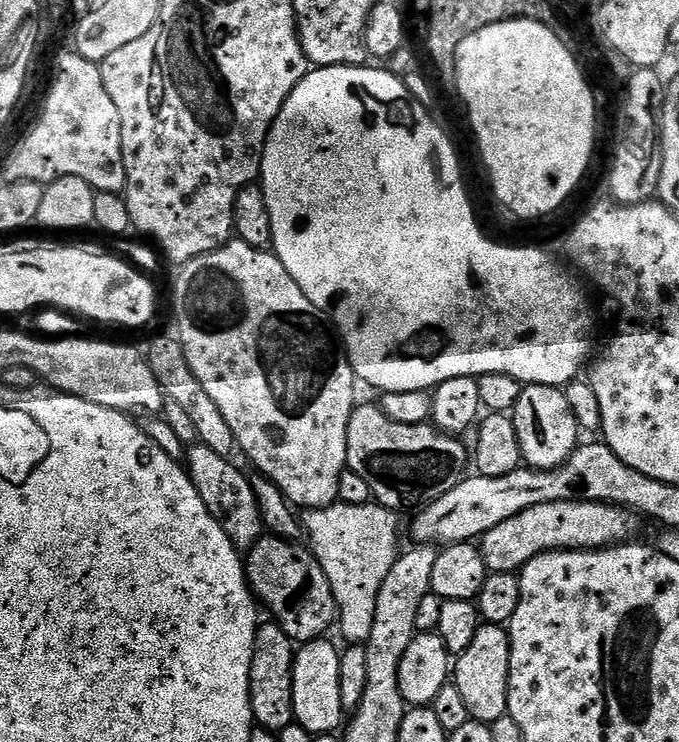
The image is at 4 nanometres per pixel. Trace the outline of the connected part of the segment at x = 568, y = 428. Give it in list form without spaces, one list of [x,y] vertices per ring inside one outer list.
[[[545,384],[527,385],[518,398],[511,417],[518,434],[523,463],[529,468],[547,470],[565,464],[578,447],[581,439],[579,436],[582,436],[582,429],[577,426],[574,414],[560,388],[551,388]]]

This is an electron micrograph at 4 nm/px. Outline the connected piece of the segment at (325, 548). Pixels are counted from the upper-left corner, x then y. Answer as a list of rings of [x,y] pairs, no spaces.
[[[337,502],[325,508],[309,508],[303,513],[302,528],[306,533],[307,547],[322,566],[330,582],[330,590],[336,599],[338,629],[340,628],[348,644],[367,645],[370,630],[374,630],[374,606],[378,602],[378,590],[382,590],[382,582],[386,582],[386,574],[390,574],[397,556],[402,551],[400,520],[401,517],[397,513],[375,502],[362,506]]]

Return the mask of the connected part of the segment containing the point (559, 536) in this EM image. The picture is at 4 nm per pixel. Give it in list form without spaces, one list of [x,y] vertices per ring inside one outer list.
[[[585,500],[554,502],[530,506],[530,510],[506,518],[506,522],[480,537],[478,547],[489,573],[519,573],[530,561],[547,552],[595,550],[635,541],[640,524],[641,517],[627,508],[619,508],[617,504],[595,504]]]

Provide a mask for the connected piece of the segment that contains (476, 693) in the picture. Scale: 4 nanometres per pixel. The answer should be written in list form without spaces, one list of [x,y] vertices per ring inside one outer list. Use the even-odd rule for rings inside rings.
[[[481,623],[474,642],[454,660],[454,683],[470,710],[472,719],[491,726],[498,718],[508,715],[508,679],[510,678],[510,642],[507,631],[498,624]]]

